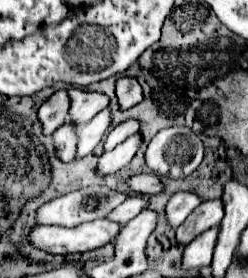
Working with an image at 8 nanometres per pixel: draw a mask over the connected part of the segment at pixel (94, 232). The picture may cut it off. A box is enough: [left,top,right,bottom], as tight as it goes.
[28,218,120,254]

